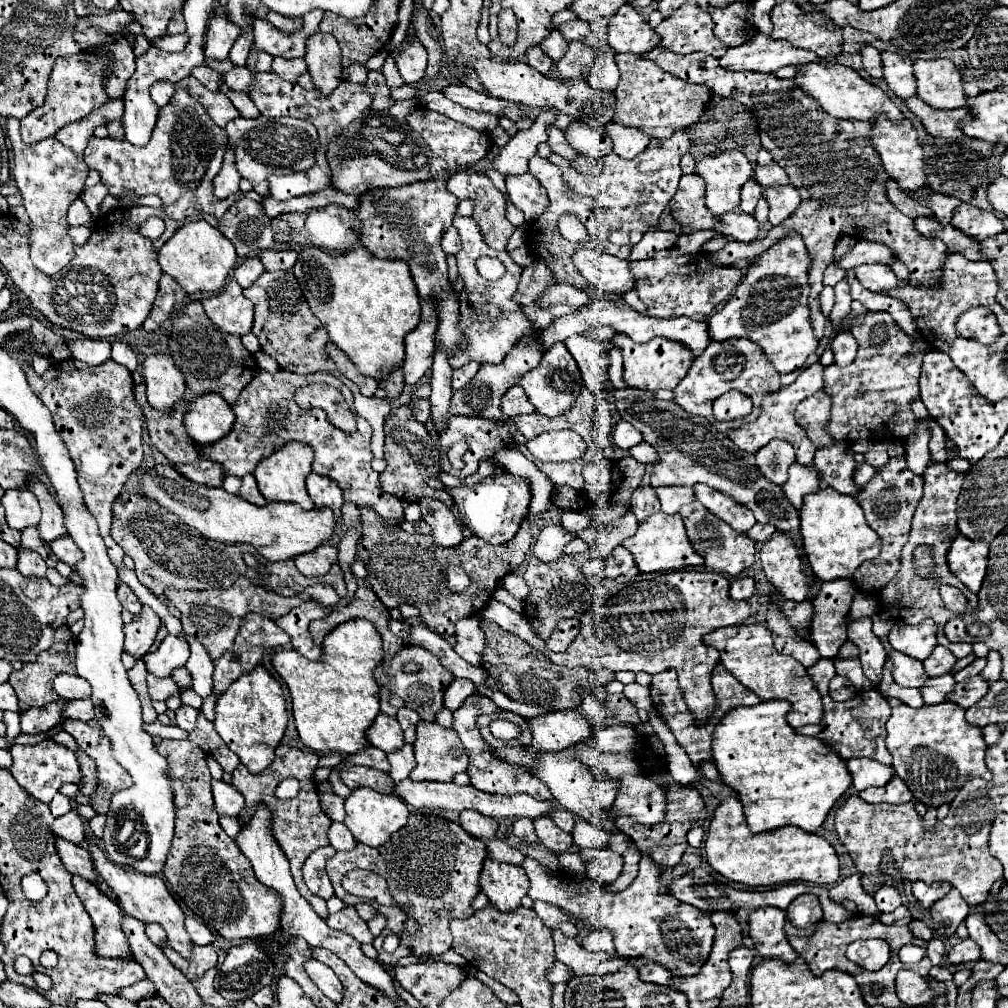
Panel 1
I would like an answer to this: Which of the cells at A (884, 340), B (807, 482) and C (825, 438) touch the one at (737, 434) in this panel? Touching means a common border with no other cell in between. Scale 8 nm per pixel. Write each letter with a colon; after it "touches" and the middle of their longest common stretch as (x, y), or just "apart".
A: touches (823, 378)
B: touches (803, 464)
C: touches (799, 424)

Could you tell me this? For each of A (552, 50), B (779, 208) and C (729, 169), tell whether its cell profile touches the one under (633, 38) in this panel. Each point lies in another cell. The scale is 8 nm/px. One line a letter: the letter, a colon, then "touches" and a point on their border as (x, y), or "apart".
A: apart
B: apart
C: apart

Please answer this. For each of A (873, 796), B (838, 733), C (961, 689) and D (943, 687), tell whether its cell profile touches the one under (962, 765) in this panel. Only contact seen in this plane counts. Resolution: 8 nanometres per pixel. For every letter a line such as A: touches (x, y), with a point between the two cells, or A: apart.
A: touches (906, 785)
B: touches (886, 733)
C: touches (955, 704)
D: touches (934, 704)

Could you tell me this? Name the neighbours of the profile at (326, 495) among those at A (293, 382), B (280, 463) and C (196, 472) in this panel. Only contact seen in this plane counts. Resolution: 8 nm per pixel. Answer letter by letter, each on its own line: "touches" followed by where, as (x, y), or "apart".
A: touches (333, 480)
B: touches (307, 491)
C: apart

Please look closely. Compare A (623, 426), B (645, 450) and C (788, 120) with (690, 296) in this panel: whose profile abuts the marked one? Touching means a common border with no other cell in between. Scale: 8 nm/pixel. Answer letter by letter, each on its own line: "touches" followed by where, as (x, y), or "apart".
A: apart
B: apart
C: touches (716, 261)

